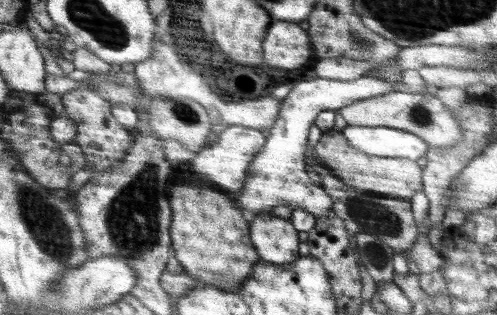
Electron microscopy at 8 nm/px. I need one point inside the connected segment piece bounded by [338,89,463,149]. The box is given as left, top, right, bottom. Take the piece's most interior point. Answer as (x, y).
(422, 114)

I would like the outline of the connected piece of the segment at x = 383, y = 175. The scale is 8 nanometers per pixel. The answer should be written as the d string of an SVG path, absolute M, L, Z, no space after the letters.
M323 132L316 143L318 162L329 168L329 172L347 186L354 186L366 191L379 192L388 197L410 198L414 192L422 190L422 168L418 162L407 158L372 156L358 152L354 146L348 146L343 133Z

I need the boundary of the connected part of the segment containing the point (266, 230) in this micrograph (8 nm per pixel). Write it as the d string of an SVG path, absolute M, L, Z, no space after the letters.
M269 212L252 222L252 242L256 242L260 258L272 264L290 264L301 257L296 226Z

